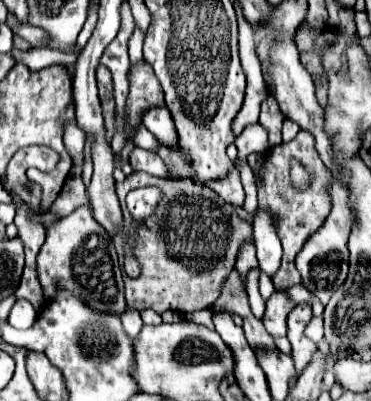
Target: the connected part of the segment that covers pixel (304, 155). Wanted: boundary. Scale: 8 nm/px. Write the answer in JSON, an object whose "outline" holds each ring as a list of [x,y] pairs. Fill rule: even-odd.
{"outline":[[[302,129],[296,139],[288,141],[288,143],[280,143],[272,149],[266,151],[266,159],[264,159],[264,167],[260,169],[260,175],[256,177],[256,187],[258,187],[258,209],[266,209],[268,213],[274,213],[278,225],[276,225],[276,233],[282,241],[284,247],[284,257],[282,257],[282,265],[274,275],[274,287],[276,289],[288,289],[292,285],[302,283],[302,277],[294,265],[294,257],[296,253],[302,249],[304,241],[324,223],[324,219],[328,217],[330,211],[330,195],[328,195],[328,183],[330,183],[330,173],[326,169],[326,165],[322,163],[320,155],[316,153],[314,147],[314,137],[310,131]],[[292,159],[300,161],[304,165],[304,169],[310,175],[310,185],[304,191],[298,191],[292,185],[290,179],[290,167],[292,167]]]}

